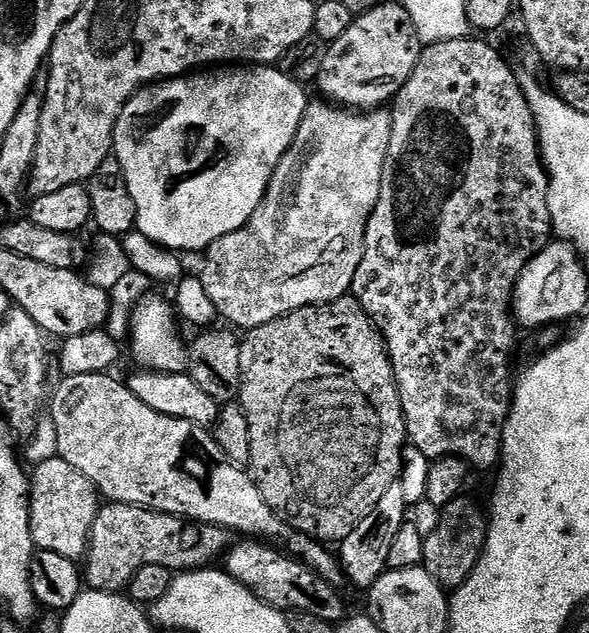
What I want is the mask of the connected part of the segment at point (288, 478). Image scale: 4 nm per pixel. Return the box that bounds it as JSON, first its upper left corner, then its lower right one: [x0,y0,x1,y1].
[238,295,408,543]

